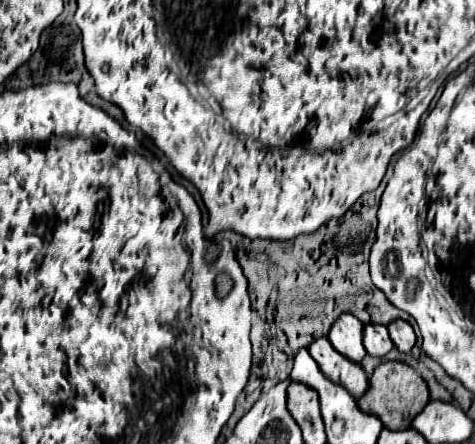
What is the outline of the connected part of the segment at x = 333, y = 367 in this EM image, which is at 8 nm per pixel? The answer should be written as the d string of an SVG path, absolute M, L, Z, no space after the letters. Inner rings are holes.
M319 338L309 346L309 354L313 356L313 360L319 364L321 372L341 384L343 388L347 388L347 392L355 398L361 398L369 386L367 382L367 374L363 372L363 368L351 360L347 360L345 356L341 356L327 338Z

